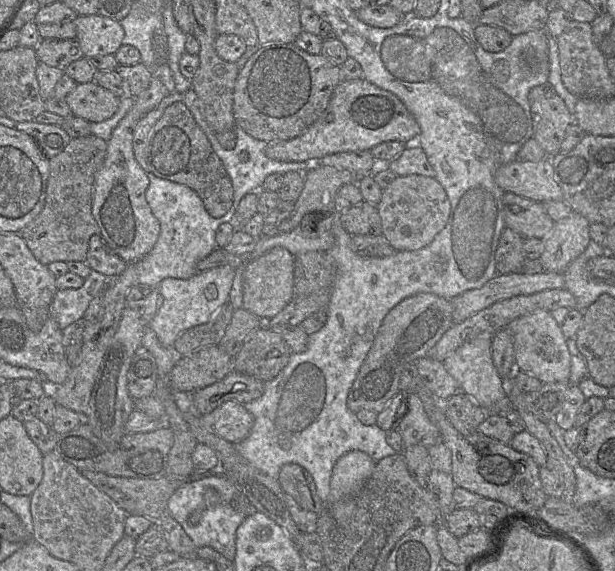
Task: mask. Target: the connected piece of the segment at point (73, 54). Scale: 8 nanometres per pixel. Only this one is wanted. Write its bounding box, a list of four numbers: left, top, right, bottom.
[35,39,84,70]

